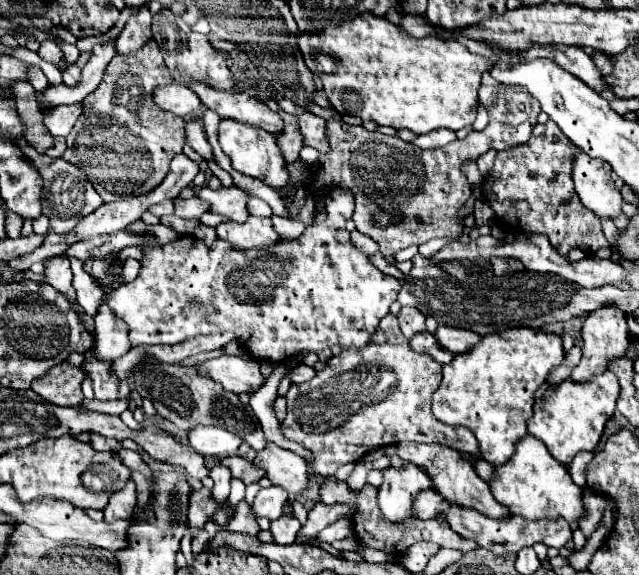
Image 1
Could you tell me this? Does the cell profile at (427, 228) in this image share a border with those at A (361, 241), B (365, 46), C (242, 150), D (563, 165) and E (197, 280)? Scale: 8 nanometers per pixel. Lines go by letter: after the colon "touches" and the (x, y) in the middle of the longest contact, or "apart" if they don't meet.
A: touches (370, 237)
B: touches (477, 94)
C: touches (288, 174)
D: touches (522, 144)
E: touches (353, 198)

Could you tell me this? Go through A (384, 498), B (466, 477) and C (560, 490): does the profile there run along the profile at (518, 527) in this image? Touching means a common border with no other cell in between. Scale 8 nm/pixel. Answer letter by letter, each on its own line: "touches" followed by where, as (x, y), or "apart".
A: touches (416, 500)
B: touches (469, 507)
C: touches (541, 519)

